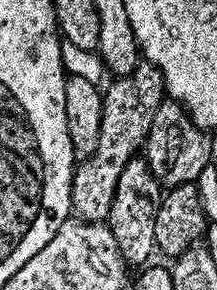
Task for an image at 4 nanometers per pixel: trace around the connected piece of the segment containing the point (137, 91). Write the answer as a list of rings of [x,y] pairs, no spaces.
[[[140,60],[139,66],[132,71],[129,77],[120,77],[112,80],[112,85],[103,93],[103,114],[101,115],[101,135],[97,147],[91,157],[84,157],[75,166],[75,179],[71,195],[71,208],[76,218],[84,221],[106,222],[111,216],[111,205],[115,201],[121,173],[130,163],[132,157],[136,156],[144,148],[149,127],[153,123],[153,115],[157,107],[165,100],[163,87],[163,76],[152,61]]]

